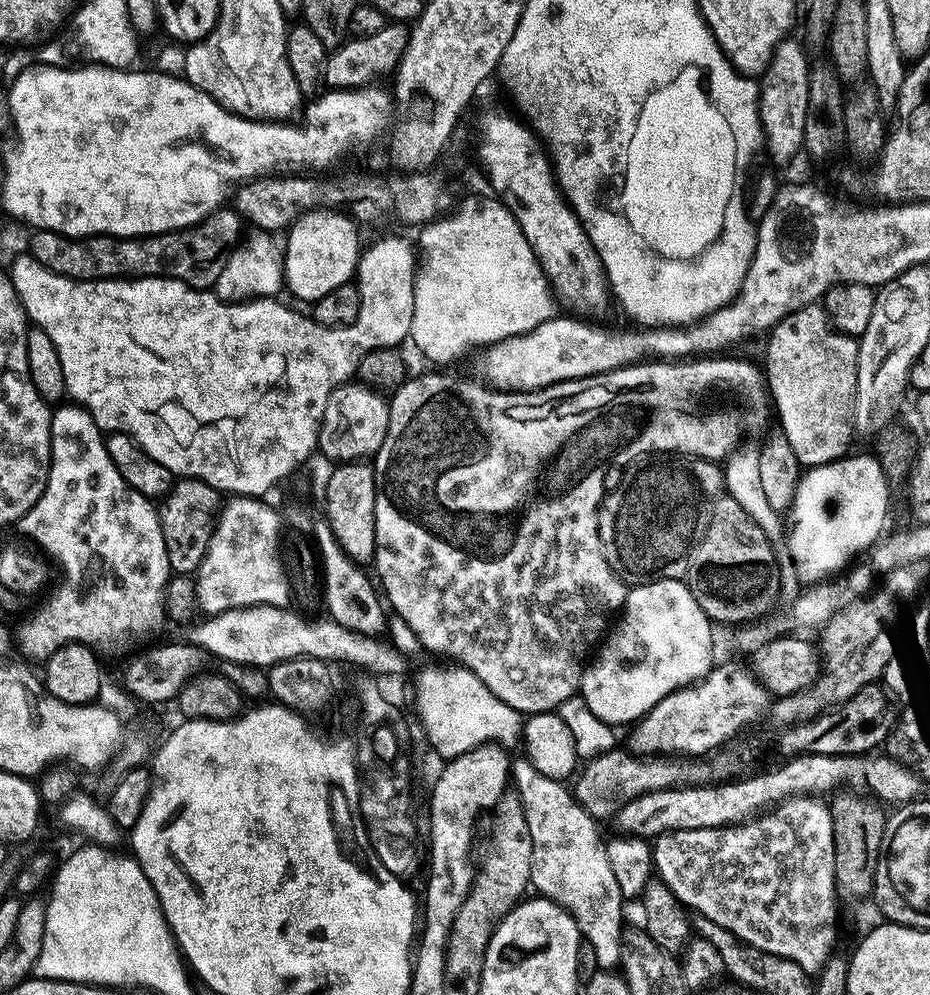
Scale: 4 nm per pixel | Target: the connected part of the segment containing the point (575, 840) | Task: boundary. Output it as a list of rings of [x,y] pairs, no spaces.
[[[527,758],[511,761],[510,780],[514,785],[516,796],[520,800],[522,810],[526,814],[526,826],[530,830],[530,884],[537,888],[539,895],[546,900],[553,900],[555,904],[565,908],[574,918],[578,926],[583,943],[592,947],[592,956],[596,959],[595,967],[600,970],[612,970],[622,960],[622,932],[620,923],[624,920],[626,901],[618,890],[618,882],[610,871],[610,862],[606,862],[604,849],[605,837],[600,837],[596,829],[597,821],[577,802],[571,791],[564,789],[565,785],[554,778],[546,778],[534,770],[534,766]]]

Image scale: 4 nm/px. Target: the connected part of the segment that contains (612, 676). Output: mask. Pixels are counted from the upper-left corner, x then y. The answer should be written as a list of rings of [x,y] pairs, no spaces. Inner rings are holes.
[[[683,579],[649,580],[629,587],[618,619],[581,671],[579,699],[584,700],[588,709],[602,722],[613,726],[628,726],[643,719],[656,703],[671,692],[695,684],[713,669],[710,647],[713,625],[706,613],[696,609],[694,594]]]

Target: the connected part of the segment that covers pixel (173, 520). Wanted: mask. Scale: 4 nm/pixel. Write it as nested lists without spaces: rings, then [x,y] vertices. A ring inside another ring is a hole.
[[[191,478],[177,479],[169,492],[159,501],[162,538],[166,542],[168,567],[173,573],[192,574],[199,569],[210,546],[210,538],[216,529],[221,507],[221,493],[211,488],[206,481]]]

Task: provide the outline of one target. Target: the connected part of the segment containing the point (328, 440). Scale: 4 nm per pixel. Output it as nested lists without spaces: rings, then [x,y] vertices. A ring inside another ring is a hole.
[[[359,382],[340,384],[334,389],[326,402],[316,439],[319,455],[331,462],[360,462],[375,457],[388,429],[389,401],[380,396],[383,395],[377,389]]]

